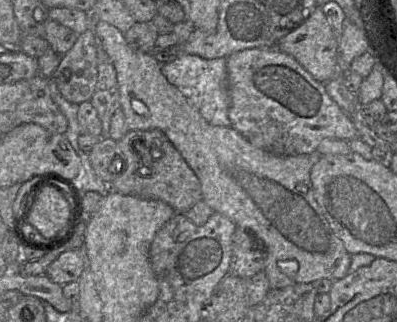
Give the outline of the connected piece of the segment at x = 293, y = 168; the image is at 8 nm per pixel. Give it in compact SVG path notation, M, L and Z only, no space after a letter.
M92 17L92 28L94 29L94 33L96 34L96 36L100 39L104 50L108 54L115 67L119 87L119 100L121 104L120 109L122 109L125 116L127 132L133 130L160 130L167 136L170 142L181 154L187 165L193 170L193 172L199 179L201 185L202 200L213 210L213 212L220 213L223 216L227 217L236 225L238 229L243 229L250 232L260 242L265 252L265 266L263 271L269 280L270 289L282 289L295 284L312 283L322 278L328 278L334 281L344 278L349 273L351 255L347 252L343 242L335 235L327 219L322 214L320 207L315 199L310 180L311 168L322 156L328 154L347 155L353 152L348 144L348 141L326 138L321 141L317 149L312 153L296 156L275 155L257 148L250 144L239 132L237 132L231 126L223 127L213 126L209 124L188 102L188 100L180 92L180 90L169 83L167 78L162 73L162 65L156 60L155 56L152 53L141 53L132 49L125 39L125 34L121 32L117 27L111 25L108 22L94 19Z

